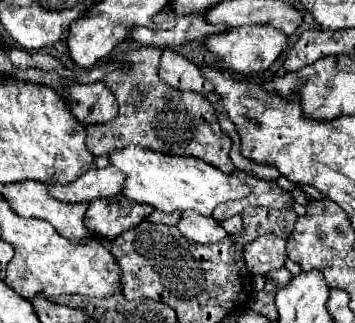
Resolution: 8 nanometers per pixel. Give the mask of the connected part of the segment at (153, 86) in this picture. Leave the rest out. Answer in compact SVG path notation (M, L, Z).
M138 48L126 54L116 54L112 60L120 62L122 68L112 70L106 78L116 78L116 100L120 106L118 118L110 124L92 124L88 130L88 150L94 156L106 156L108 152L122 150L130 144L148 148L172 156L194 156L208 164L214 164L226 174L234 172L230 160L232 140L222 132L212 104L198 92L184 92L166 86L158 78L160 48Z

